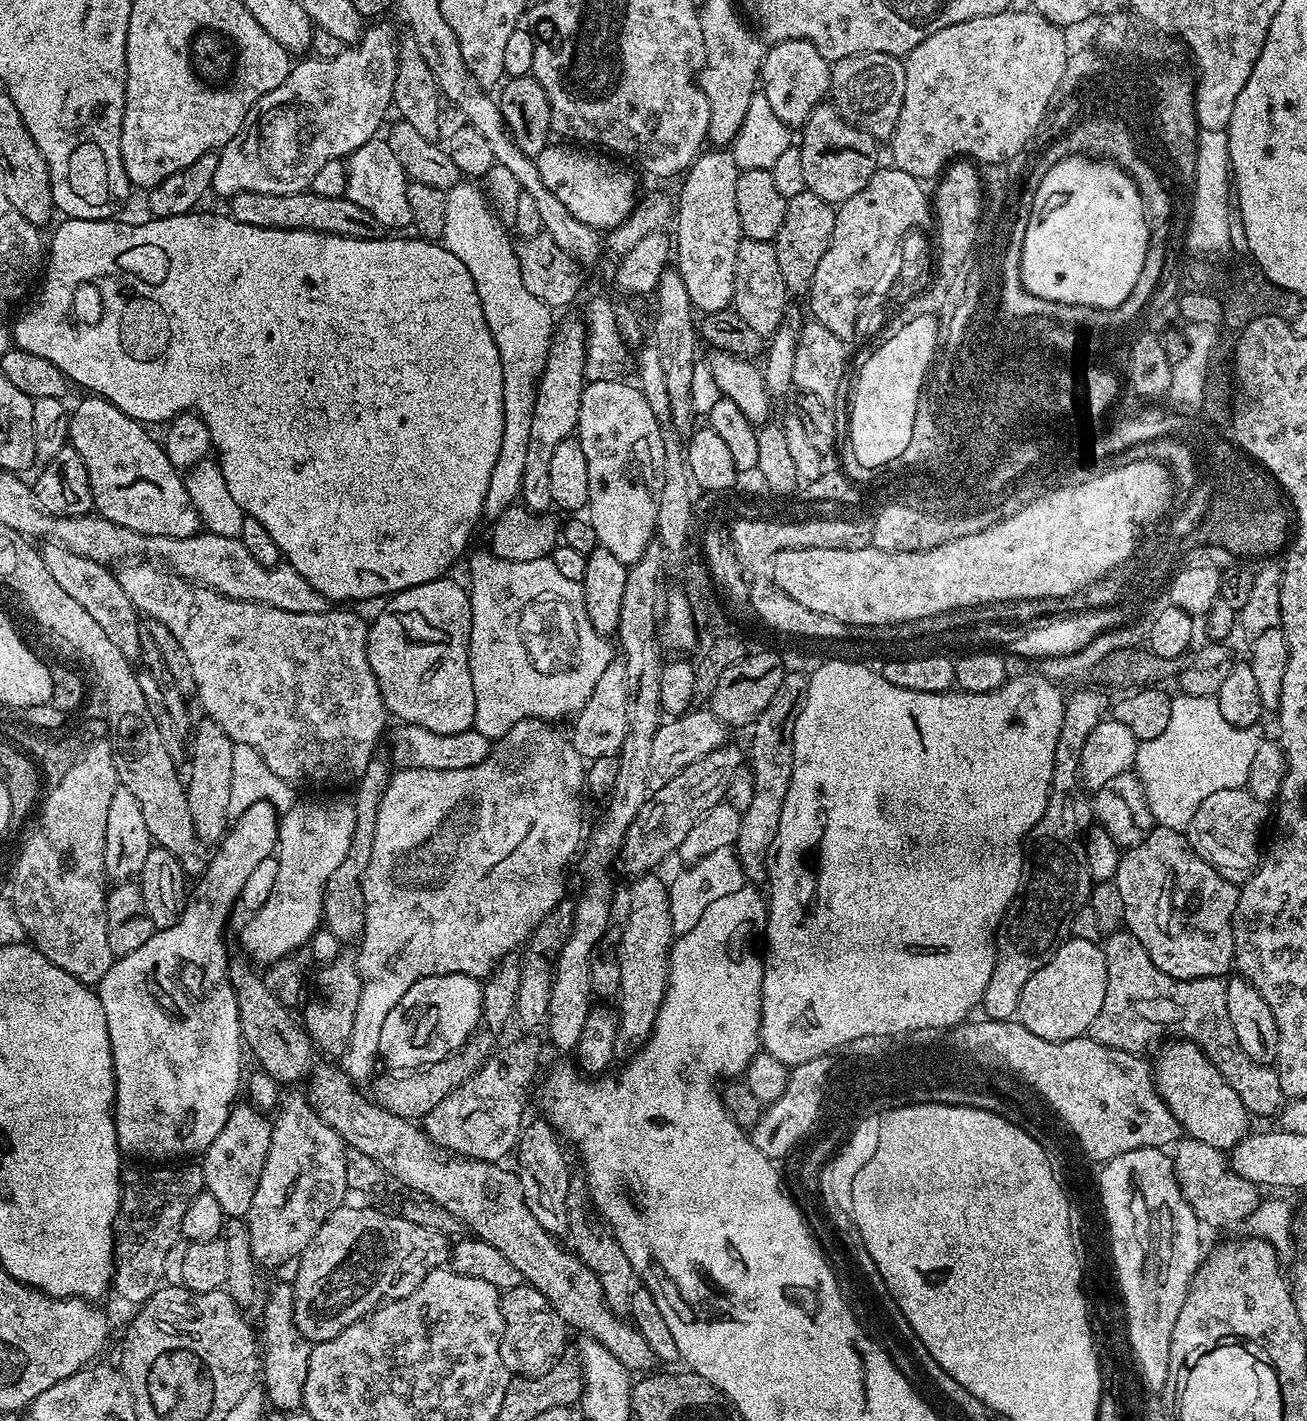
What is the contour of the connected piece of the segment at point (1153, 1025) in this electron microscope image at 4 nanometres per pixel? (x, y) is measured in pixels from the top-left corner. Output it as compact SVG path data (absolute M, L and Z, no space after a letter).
M1127 930L1107 933L1102 947L1108 967L1106 998L1102 998L1102 1010L1098 1010L1092 1023L1091 1039L1111 1048L1129 1050L1148 1048L1167 1036L1191 1040L1200 1045L1222 1078L1234 1086L1238 1098L1242 1098L1253 1117L1273 1117L1281 1109L1285 1095L1275 1067L1254 1062L1246 1050L1238 1046L1238 1034L1234 1034L1234 1022L1230 1022L1230 1010L1226 1010L1228 986L1221 977L1207 976L1201 980L1170 978L1170 974L1162 974L1162 970L1150 962L1150 954L1146 954L1142 942Z

